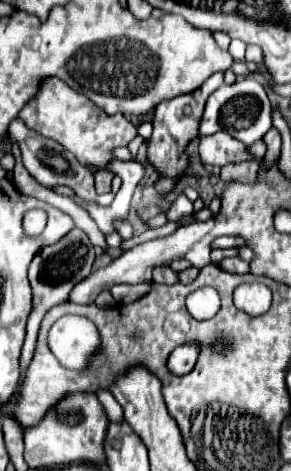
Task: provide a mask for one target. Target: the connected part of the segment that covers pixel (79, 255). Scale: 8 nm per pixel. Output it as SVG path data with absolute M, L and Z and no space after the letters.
M77 227L71 229L61 241L41 249L35 255L35 259L29 267L29 281L31 281L31 289L33 289L33 309L31 309L31 315L29 315L29 321L27 321L27 335L25 335L25 343L23 343L23 349L21 349L21 359L19 359L19 363L21 363L21 381L25 379L27 367L33 359L33 353L35 353L37 331L39 331L41 319L45 317L45 313L51 307L55 307L55 305L59 305L67 299L71 287L75 287L79 281L83 281L91 273L93 261L95 261L93 245L91 245L89 237Z

